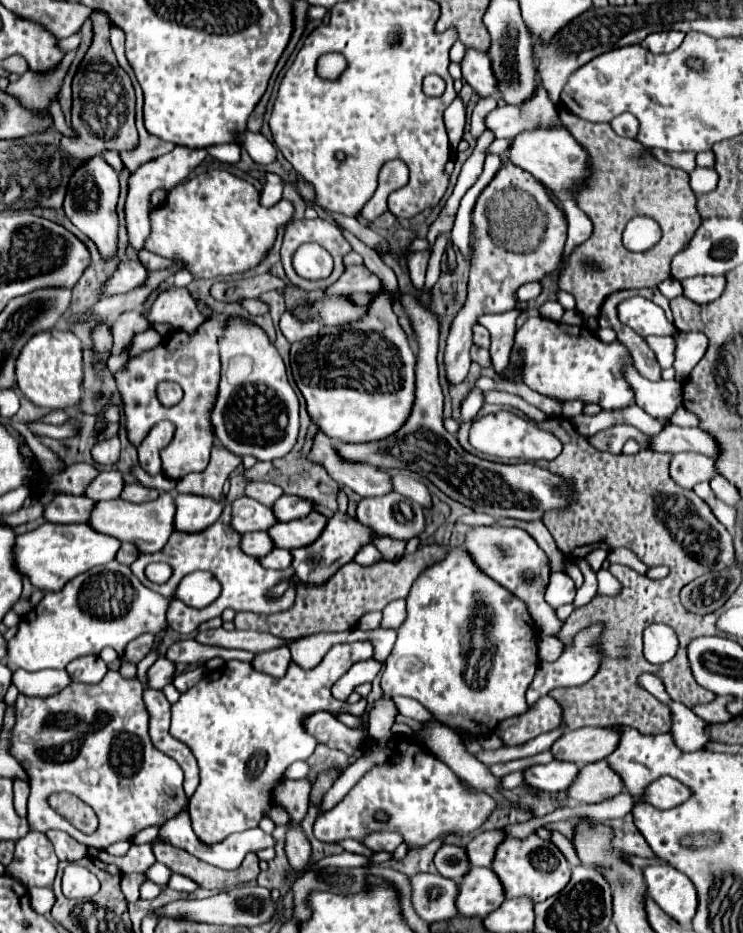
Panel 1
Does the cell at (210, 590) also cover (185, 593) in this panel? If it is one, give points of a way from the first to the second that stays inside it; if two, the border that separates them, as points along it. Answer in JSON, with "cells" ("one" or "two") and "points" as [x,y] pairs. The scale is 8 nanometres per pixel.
{"cells":"one","points":[[198,591]]}

